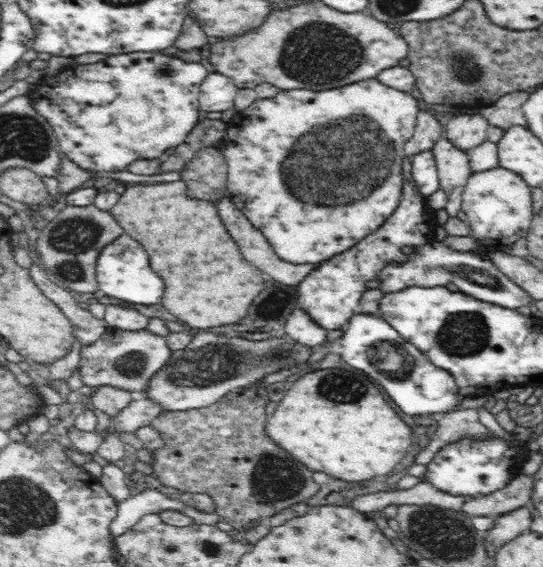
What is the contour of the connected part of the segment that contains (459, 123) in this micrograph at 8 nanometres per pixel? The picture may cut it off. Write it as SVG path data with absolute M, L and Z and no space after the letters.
M481 113L452 115L445 126L446 137L456 147L467 152L487 140L488 126L488 120Z

